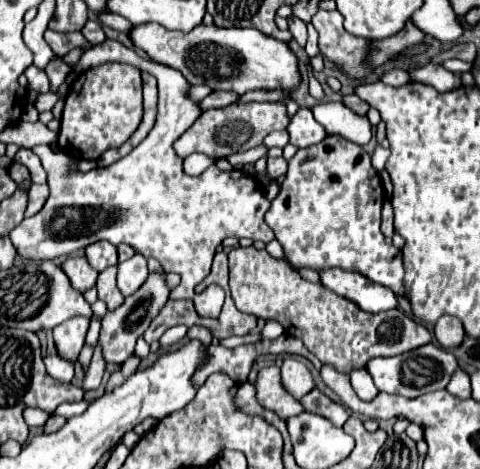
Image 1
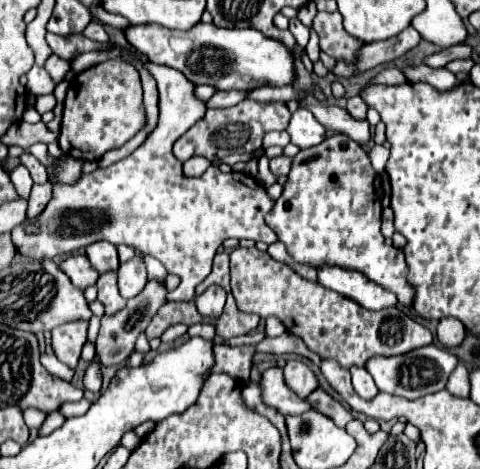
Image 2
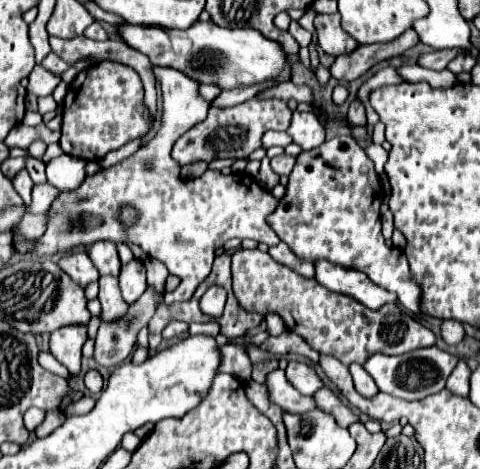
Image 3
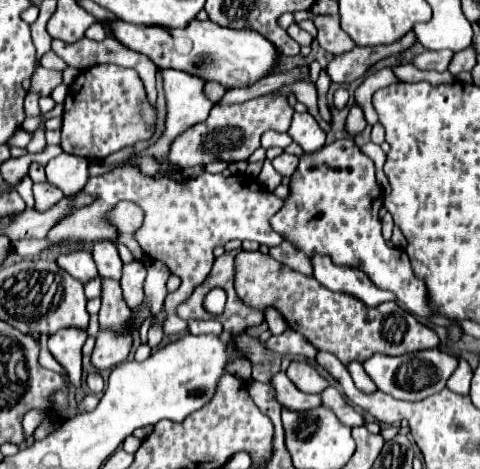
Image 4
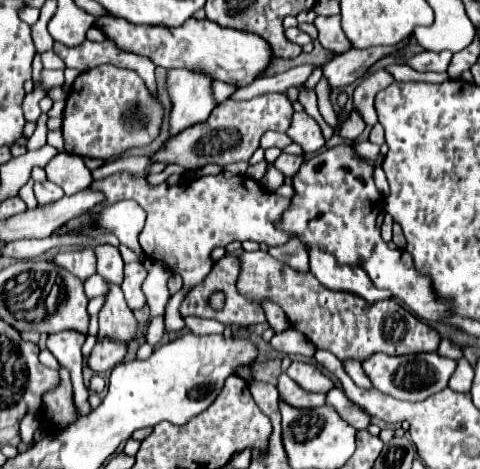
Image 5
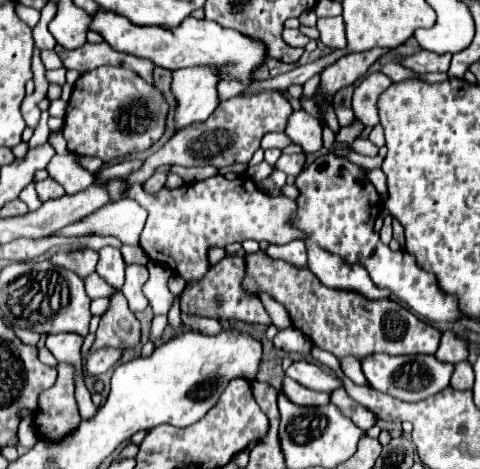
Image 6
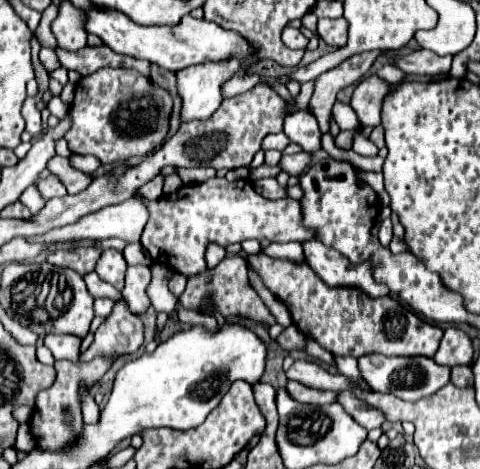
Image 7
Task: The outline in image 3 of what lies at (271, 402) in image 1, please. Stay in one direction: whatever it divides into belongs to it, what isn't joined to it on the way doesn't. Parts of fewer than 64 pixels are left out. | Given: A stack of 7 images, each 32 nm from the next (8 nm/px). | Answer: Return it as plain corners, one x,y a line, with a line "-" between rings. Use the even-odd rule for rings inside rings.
280,368
266,374
266,388
268,388
268,400
272,400
272,404
280,406
282,412
300,414
300,412
308,412
308,410
314,408
312,396
298,394
288,384
284,370
280,370

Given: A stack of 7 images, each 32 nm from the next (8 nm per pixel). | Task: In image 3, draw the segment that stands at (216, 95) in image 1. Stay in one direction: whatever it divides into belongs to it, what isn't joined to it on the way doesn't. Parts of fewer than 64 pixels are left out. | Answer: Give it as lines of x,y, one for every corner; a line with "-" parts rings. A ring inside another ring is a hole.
264,82
264,84
260,84
260,86
252,86
252,88
238,88
238,90
222,90
212,102
210,102
210,106
234,106
234,104
240,104
240,102
244,102
244,100
248,100
248,98
252,98
256,92
260,92
260,90
264,90
264,88
270,88
270,86
274,86
272,82

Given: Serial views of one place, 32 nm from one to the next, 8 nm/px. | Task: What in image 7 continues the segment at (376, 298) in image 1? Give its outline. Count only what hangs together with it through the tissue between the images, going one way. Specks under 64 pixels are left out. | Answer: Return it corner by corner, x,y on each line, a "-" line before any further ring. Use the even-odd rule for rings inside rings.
308,240
302,244
306,262
310,262
310,268
320,276
320,280
324,280
324,284
334,288
358,288
372,298
390,294
384,284
374,282
368,264
350,264
344,256
332,248
326,248
318,240

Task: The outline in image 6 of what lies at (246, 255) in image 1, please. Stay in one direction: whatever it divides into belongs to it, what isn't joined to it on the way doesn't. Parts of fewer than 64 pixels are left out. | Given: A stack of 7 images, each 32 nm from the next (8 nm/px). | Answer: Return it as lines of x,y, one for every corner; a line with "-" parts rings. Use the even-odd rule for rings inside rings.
266,252
246,254
244,292
260,296
266,292
280,302
290,314
292,324
304,332
318,348
336,354
338,358
354,356
362,360
374,352
396,354
434,354
440,344
440,332
430,324
418,320
408,308
392,300
366,300
364,296
348,290
326,288
308,268
298,270
284,260
274,260
-
388,316
388,326
386,326

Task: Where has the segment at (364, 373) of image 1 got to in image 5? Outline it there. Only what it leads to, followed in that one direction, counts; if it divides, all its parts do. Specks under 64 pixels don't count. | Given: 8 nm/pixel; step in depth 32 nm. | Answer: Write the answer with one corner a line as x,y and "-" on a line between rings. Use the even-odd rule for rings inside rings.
348,360
344,362
344,368
348,372
348,376
354,380
356,386
364,388
364,390
372,390
372,382
368,380
368,376
364,376
364,370
362,370
362,364
358,360

